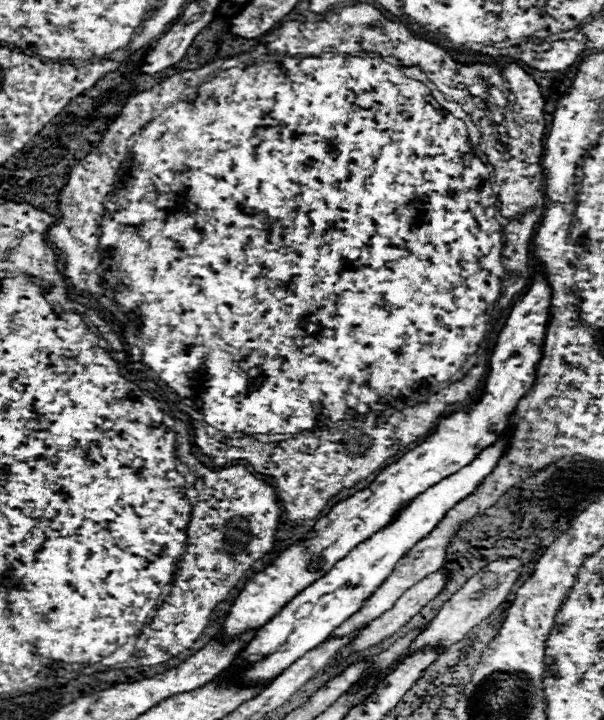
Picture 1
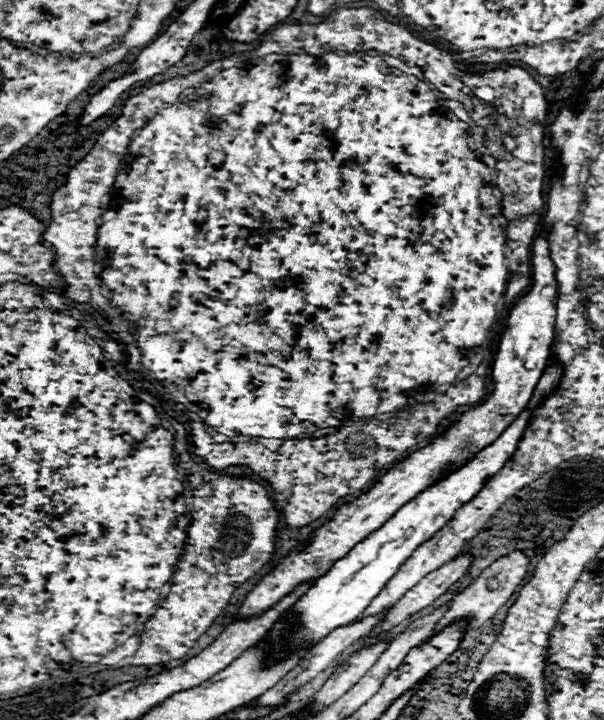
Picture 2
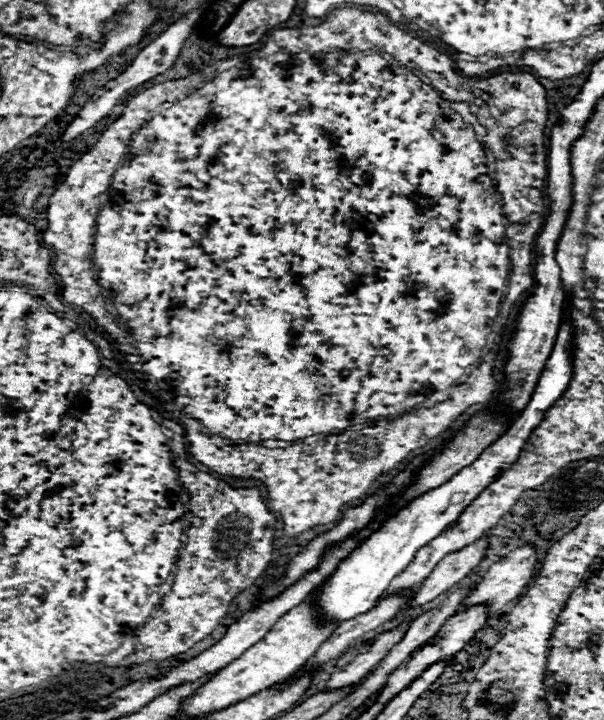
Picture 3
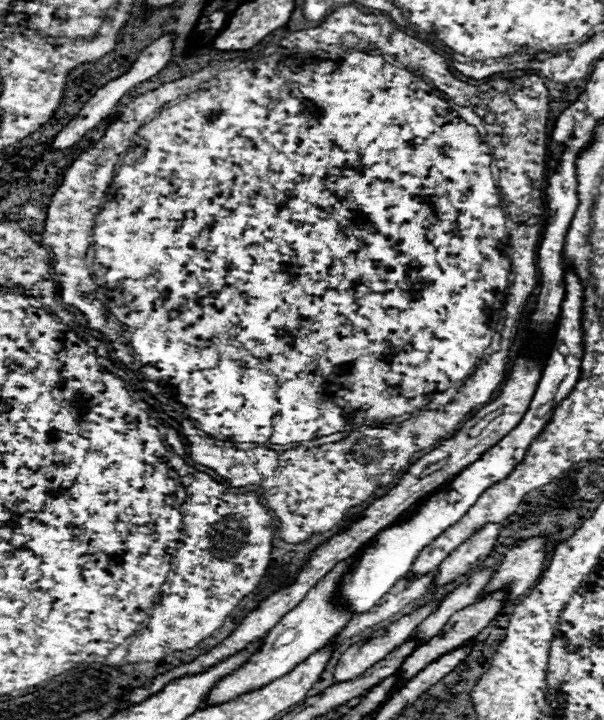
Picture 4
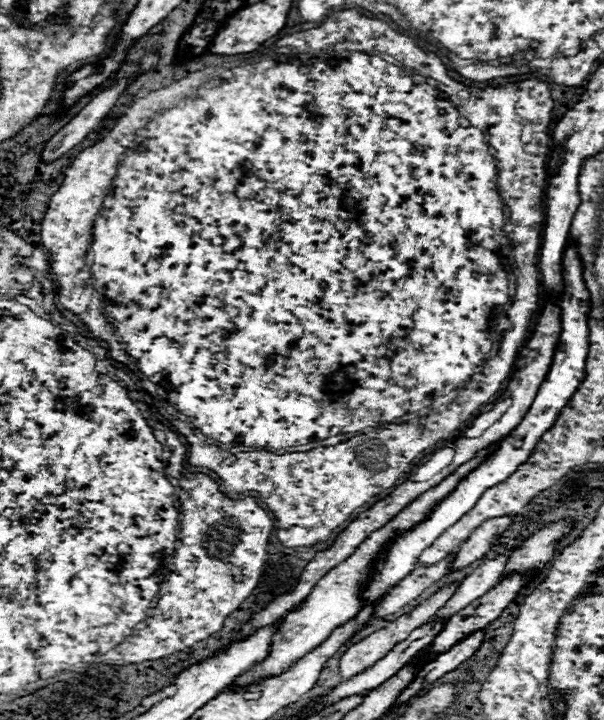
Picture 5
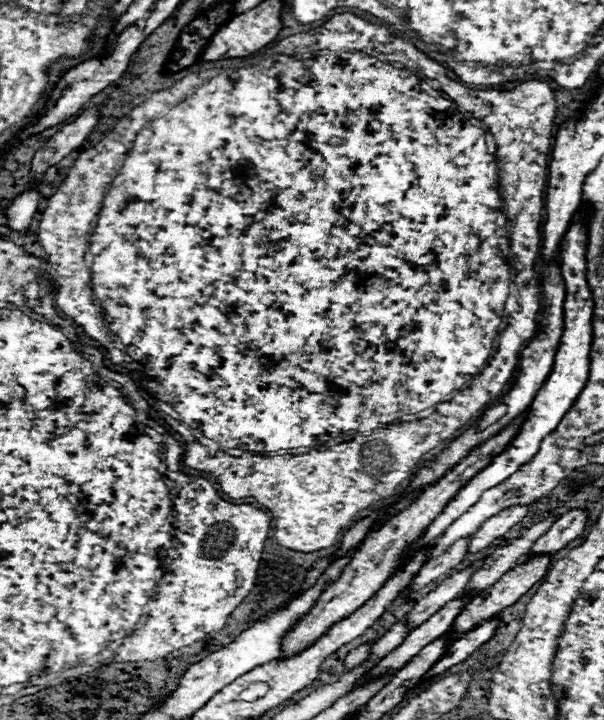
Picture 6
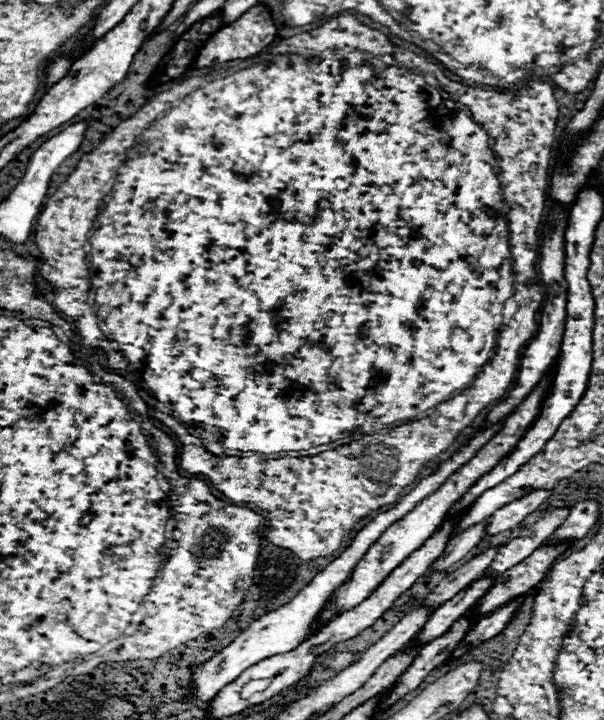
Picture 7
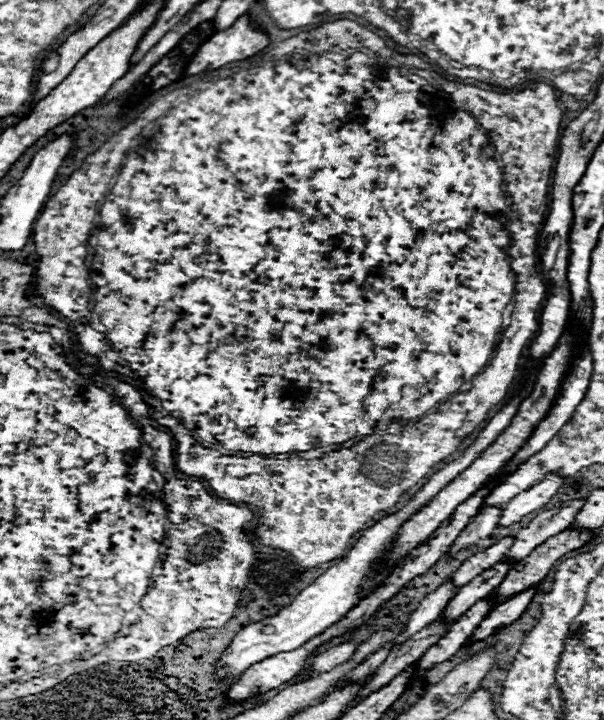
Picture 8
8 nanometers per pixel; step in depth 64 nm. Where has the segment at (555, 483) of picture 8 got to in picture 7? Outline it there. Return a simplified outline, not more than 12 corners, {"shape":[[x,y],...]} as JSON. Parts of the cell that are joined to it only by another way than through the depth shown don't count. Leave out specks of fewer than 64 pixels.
{"shape":[[550,492],[506,504],[486,524],[486,538],[518,526]]}

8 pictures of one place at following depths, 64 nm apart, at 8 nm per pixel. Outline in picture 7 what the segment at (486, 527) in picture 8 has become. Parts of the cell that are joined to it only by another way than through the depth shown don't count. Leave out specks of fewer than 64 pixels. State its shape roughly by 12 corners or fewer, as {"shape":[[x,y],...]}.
{"shape":[[486,522],[462,532],[430,566],[434,572],[460,562],[484,536]]}

